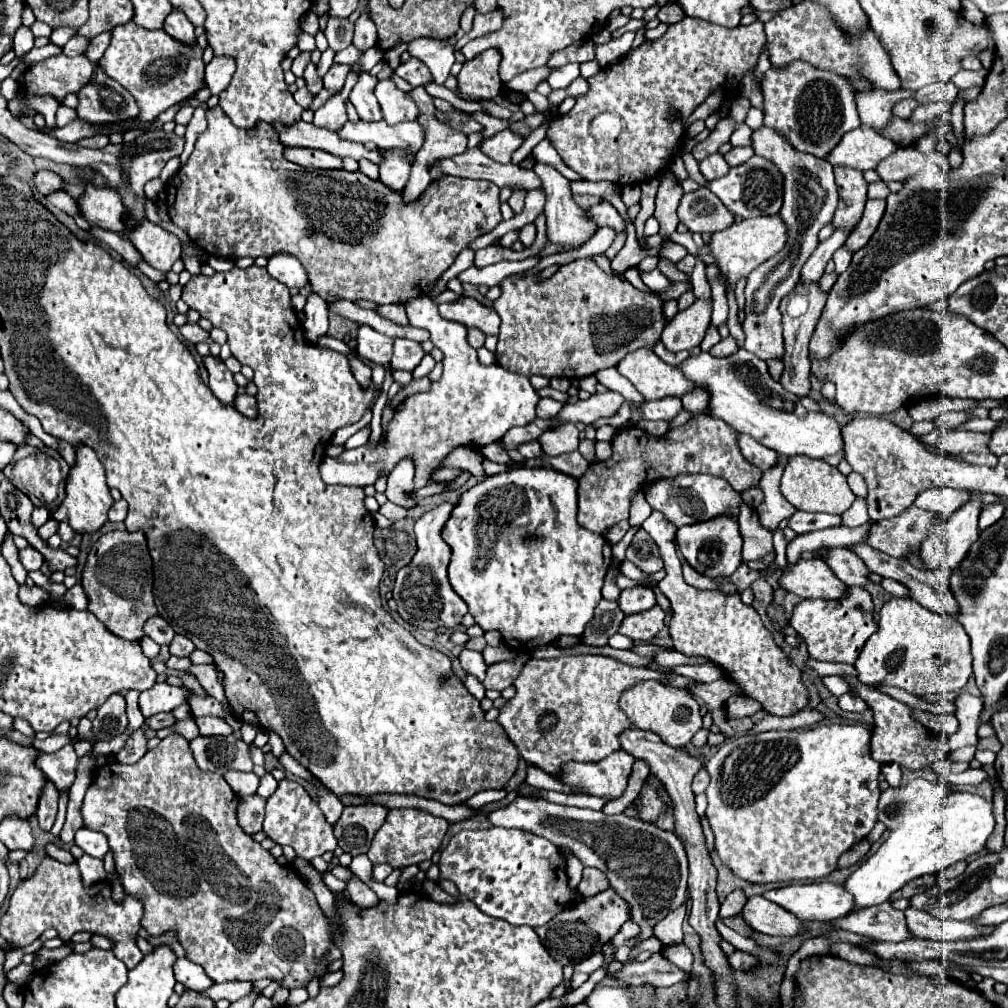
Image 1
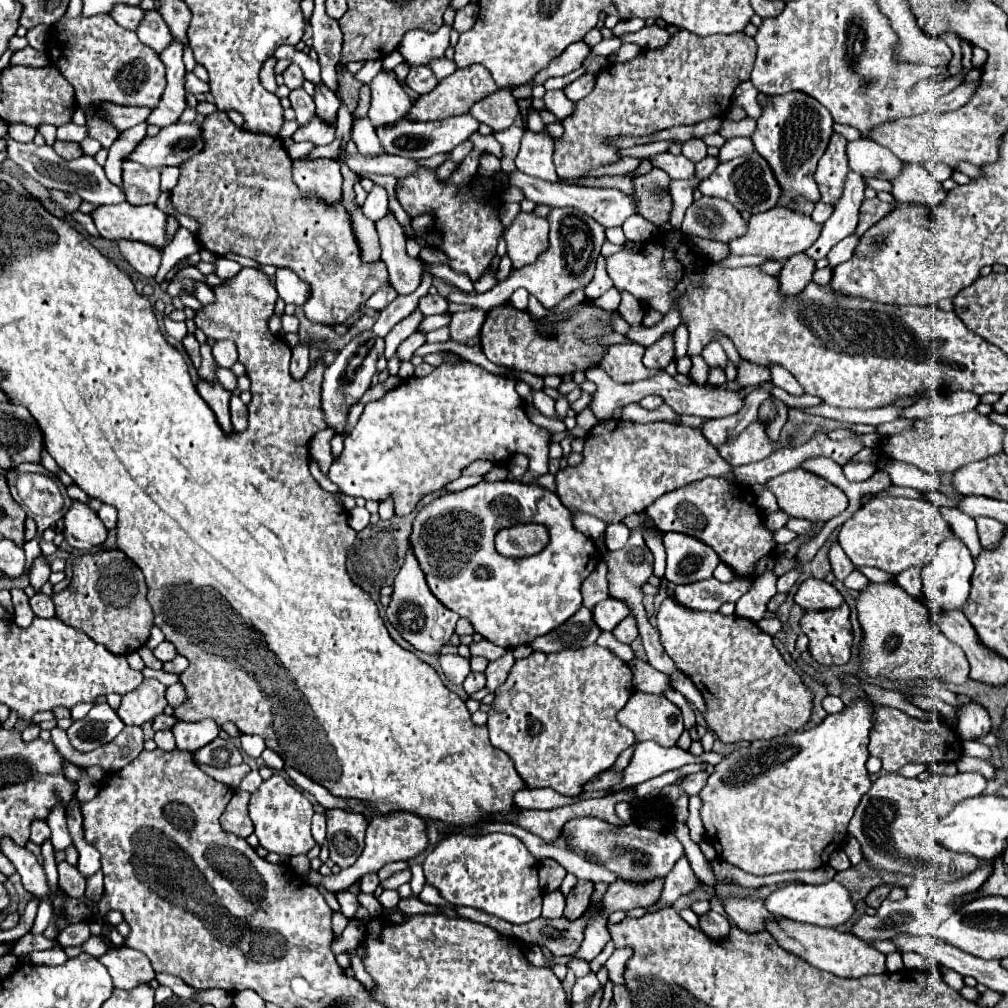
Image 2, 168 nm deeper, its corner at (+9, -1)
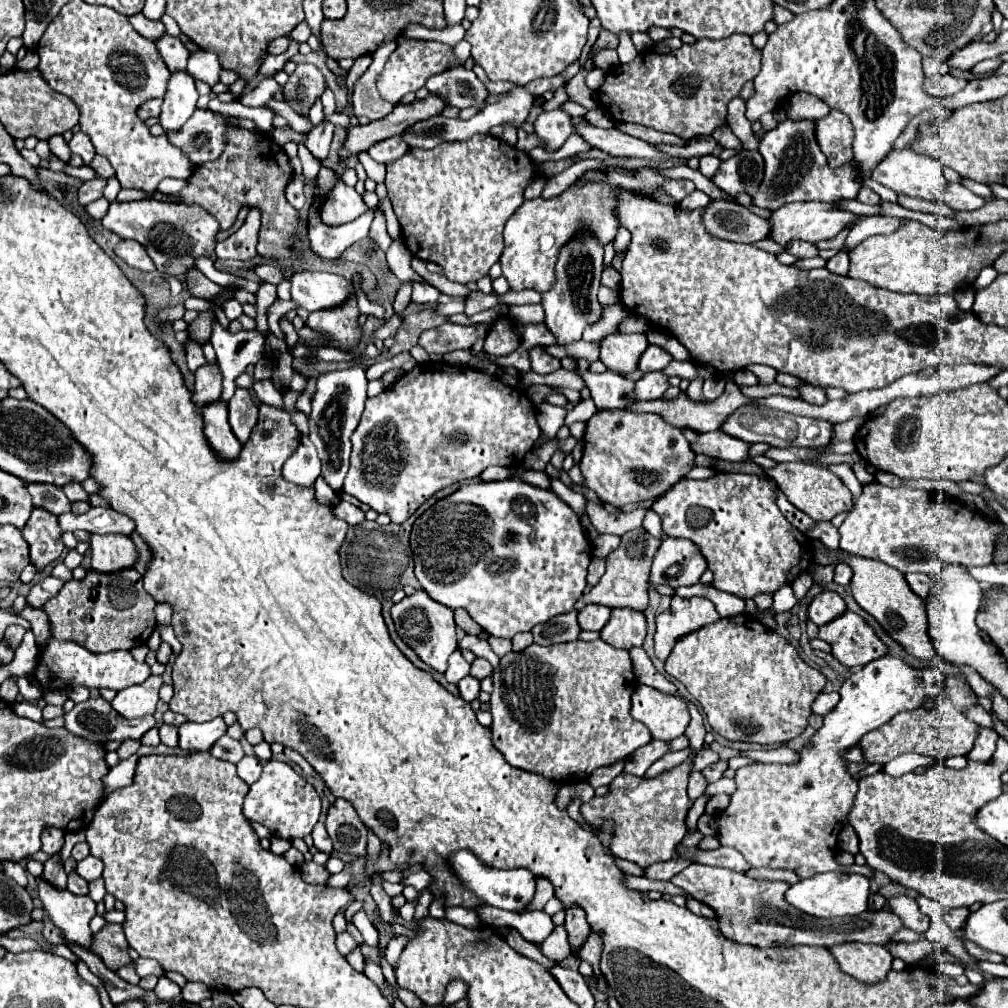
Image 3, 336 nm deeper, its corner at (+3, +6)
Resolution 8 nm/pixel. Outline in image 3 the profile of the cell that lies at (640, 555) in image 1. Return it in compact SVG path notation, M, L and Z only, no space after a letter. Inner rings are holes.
M634 528L634 530L626 532L622 536L620 546L606 560L606 574L588 594L584 594L578 600L576 610L580 610L586 604L592 604L592 602L612 606L612 608L614 606L628 606L634 610L646 610L646 606L648 606L648 574L650 574L652 558L656 554L660 542L662 542L660 538L654 538L644 528Z

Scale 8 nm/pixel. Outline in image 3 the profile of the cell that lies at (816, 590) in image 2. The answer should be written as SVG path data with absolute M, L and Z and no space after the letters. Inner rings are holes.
M820 592L808 606L808 618L820 628L846 612L844 600L836 592Z

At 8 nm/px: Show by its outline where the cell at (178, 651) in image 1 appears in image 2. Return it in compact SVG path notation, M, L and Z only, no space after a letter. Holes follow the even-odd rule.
M162 641L162 643L154 649L154 655L156 655L160 661L172 661L178 653L174 651L174 647L172 647L170 641Z

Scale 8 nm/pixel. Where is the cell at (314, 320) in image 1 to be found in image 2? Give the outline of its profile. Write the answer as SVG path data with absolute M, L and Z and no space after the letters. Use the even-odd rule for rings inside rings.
M300 341L292 349L292 363L290 363L292 377L304 377L304 373L308 371L308 365L310 365L310 359L308 359L308 341Z

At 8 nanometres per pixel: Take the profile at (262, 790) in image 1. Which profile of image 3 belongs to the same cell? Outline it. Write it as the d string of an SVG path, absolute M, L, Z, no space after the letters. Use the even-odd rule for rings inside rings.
M244 756L236 766L238 766L238 776L246 784L254 784L262 774L262 764L256 756Z

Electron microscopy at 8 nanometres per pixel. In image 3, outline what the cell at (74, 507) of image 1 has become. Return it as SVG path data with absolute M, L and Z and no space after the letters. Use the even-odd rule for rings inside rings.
M92 534L92 568L100 574L112 574L124 568L134 568L138 554L128 536L122 534Z

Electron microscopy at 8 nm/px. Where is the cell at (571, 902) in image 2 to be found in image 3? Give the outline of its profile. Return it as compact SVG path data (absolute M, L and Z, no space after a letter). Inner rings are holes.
M568 908L566 912L566 922L564 928L568 932L568 944L572 944L572 954L578 956L578 950L582 948L584 940L590 934L590 926L586 922L586 914L582 908Z

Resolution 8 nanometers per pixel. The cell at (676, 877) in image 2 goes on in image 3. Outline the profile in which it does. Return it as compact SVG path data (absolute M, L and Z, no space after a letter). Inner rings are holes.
M690 864L688 868L684 868L682 872L678 872L672 880L674 886L682 888L686 894L690 894L694 900L710 906L716 912L716 920L720 924L720 932L724 938L736 942L736 944L748 944L754 948L772 948L772 946L824 946L824 948L832 948L836 944L844 944L844 942L862 942L862 944L884 944L896 930L904 928L900 918L894 912L862 912L858 916L844 916L840 920L820 920L814 916L808 916L796 908L792 908L786 900L784 894L790 888L790 884L786 882L776 882L776 880L754 880L748 878L746 874L728 870L728 868L712 868L712 866L704 866L704 864Z

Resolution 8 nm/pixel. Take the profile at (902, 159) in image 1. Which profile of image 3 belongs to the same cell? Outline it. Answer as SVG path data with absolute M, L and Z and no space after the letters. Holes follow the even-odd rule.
M948 184L946 188L946 204L954 210L978 210L986 204L984 198L976 196L962 184Z

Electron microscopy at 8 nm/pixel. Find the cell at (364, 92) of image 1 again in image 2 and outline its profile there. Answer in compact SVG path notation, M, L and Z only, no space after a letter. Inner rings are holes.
M368 117L354 119L352 139L354 139L358 151L364 153L364 155L380 155L380 153L384 153L382 147L380 147L380 141L378 141L378 137L376 137L374 125L370 123Z

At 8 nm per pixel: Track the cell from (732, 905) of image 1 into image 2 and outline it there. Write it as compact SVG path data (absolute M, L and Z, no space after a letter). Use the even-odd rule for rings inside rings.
M710 911L708 915L700 917L700 927L706 935L710 935L716 943L720 943L722 939L726 939L726 935L730 935L730 923L724 915Z

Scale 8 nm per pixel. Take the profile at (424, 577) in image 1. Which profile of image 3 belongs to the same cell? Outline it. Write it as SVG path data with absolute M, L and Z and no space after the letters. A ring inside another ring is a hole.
M420 590L414 596L406 596L402 602L392 606L392 620L396 624L398 636L418 654L418 658L436 672L444 674L448 666L448 656L458 648L454 612L434 602L426 592Z

